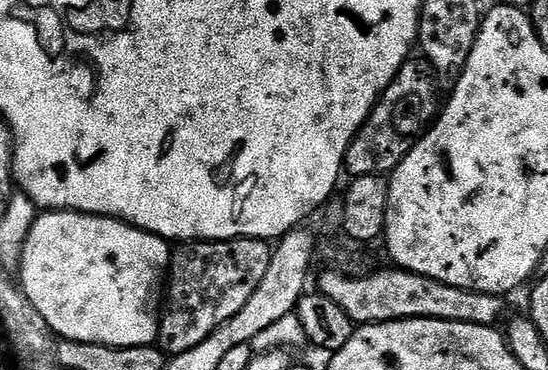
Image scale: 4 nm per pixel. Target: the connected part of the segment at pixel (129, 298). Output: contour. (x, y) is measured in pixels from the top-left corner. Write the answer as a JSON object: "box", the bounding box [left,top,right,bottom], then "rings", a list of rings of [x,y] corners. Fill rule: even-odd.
{"box":[17,210,172,346],"rings":[[[53,210],[40,213],[36,218],[21,256],[17,278],[33,308],[45,316],[49,328],[60,339],[106,346],[149,346],[159,336],[161,303],[165,298],[165,279],[172,253],[168,239],[158,238],[117,218]]]}

